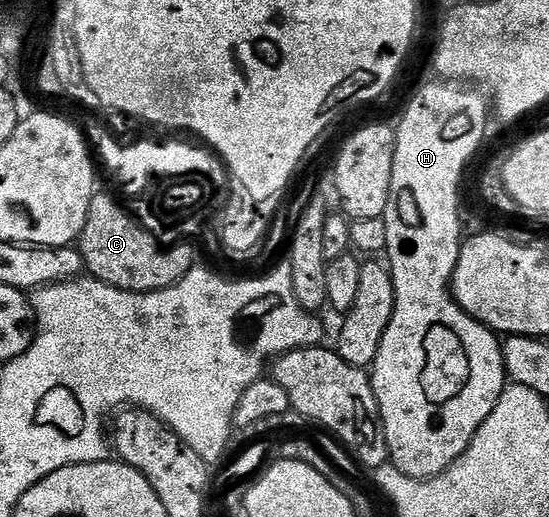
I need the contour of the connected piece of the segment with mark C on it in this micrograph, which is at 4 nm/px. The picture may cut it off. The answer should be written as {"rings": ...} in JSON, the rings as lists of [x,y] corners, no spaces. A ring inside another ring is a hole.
{"rings":[[[94,193],[91,208],[87,212],[87,224],[79,239],[81,259],[85,261],[85,270],[92,277],[120,290],[146,294],[171,288],[183,280],[187,272],[195,269],[197,261],[188,249],[181,247],[173,253],[160,253],[153,246],[150,232],[144,230],[130,211],[129,214],[111,195]]]}

